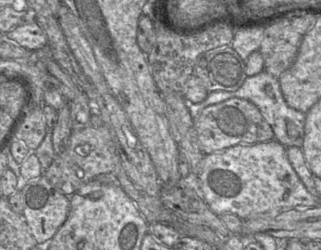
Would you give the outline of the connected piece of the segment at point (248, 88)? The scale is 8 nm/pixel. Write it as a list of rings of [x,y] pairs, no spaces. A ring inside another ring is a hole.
[[[262,70],[253,76],[247,76],[243,84],[236,91],[212,91],[208,93],[203,101],[192,103],[189,100],[186,100],[186,104],[191,117],[195,119],[205,107],[233,97],[249,100],[258,107],[264,119],[273,130],[274,139],[286,147],[297,146],[301,148],[304,138],[305,113],[290,107],[286,103],[280,88],[279,79],[265,70]]]

